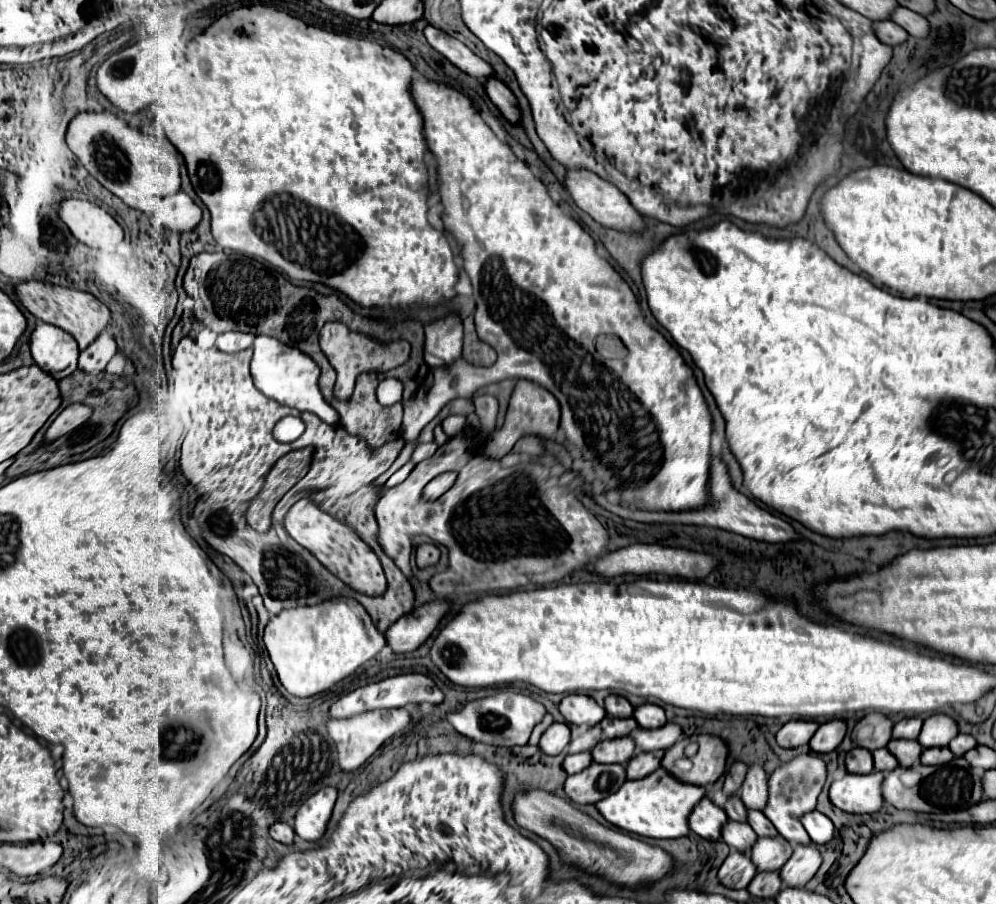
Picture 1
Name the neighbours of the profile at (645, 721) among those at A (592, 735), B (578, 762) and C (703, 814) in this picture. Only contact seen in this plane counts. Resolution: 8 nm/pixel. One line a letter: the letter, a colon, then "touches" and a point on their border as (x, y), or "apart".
A: apart
B: apart
C: apart

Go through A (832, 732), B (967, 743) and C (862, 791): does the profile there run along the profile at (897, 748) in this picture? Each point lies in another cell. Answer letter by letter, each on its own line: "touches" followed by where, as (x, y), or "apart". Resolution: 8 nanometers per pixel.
A: apart
B: apart
C: apart

